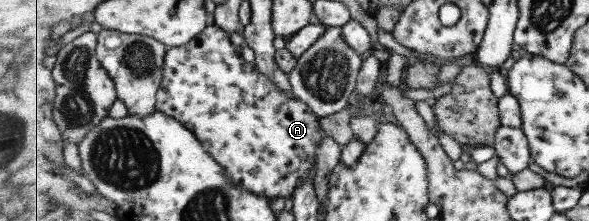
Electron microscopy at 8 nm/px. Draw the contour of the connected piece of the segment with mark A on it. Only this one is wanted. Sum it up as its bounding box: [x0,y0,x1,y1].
[157,23,328,199]

